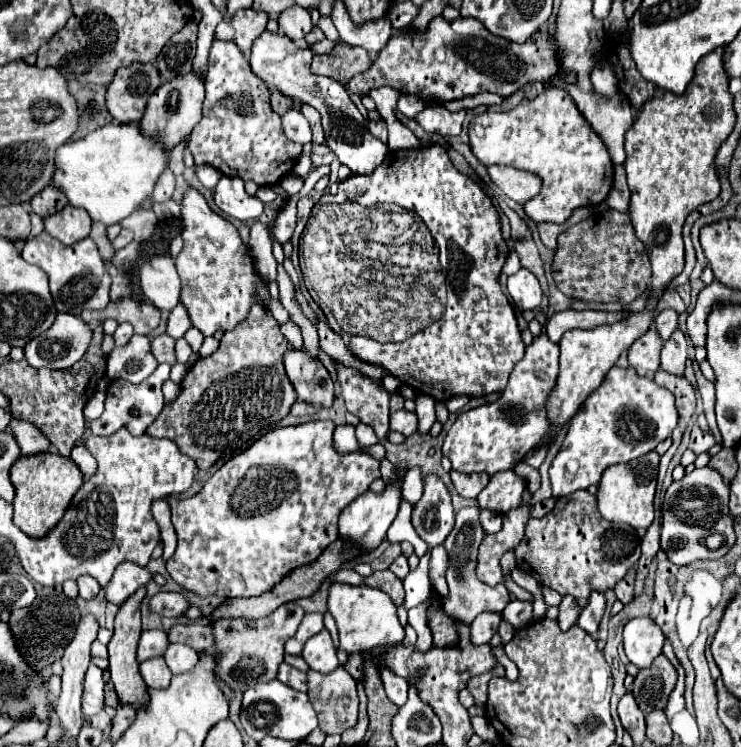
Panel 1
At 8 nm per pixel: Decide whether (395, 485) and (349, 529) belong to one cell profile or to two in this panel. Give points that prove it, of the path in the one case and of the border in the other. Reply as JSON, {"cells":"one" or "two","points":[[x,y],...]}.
{"cells":"one","points":[[359,529]]}

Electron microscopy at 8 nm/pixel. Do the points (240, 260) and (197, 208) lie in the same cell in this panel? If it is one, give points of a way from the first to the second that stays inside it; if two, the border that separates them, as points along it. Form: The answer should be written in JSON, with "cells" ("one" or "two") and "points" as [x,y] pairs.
{"cells":"one","points":[[229,250]]}

